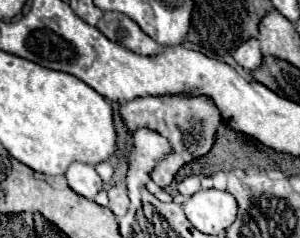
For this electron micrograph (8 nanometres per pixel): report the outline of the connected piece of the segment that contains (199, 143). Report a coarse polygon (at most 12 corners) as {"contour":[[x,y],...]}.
{"contour":[[207,95],[127,101],[129,133],[149,127],[173,151],[151,175],[167,187],[185,163],[207,155],[221,111]]}

